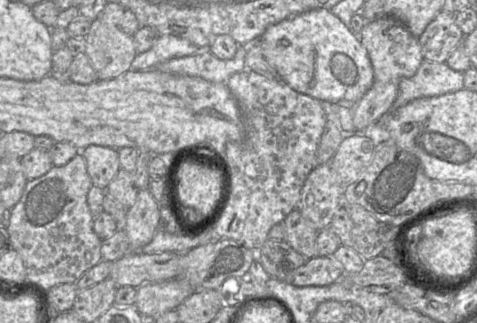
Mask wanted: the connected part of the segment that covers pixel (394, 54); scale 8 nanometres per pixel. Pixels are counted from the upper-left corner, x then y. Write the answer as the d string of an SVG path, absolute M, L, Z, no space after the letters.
M391 16L366 21L361 31L361 44L368 53L374 79L368 91L350 105L355 132L364 131L389 111L397 97L400 80L413 76L424 59L418 38Z

